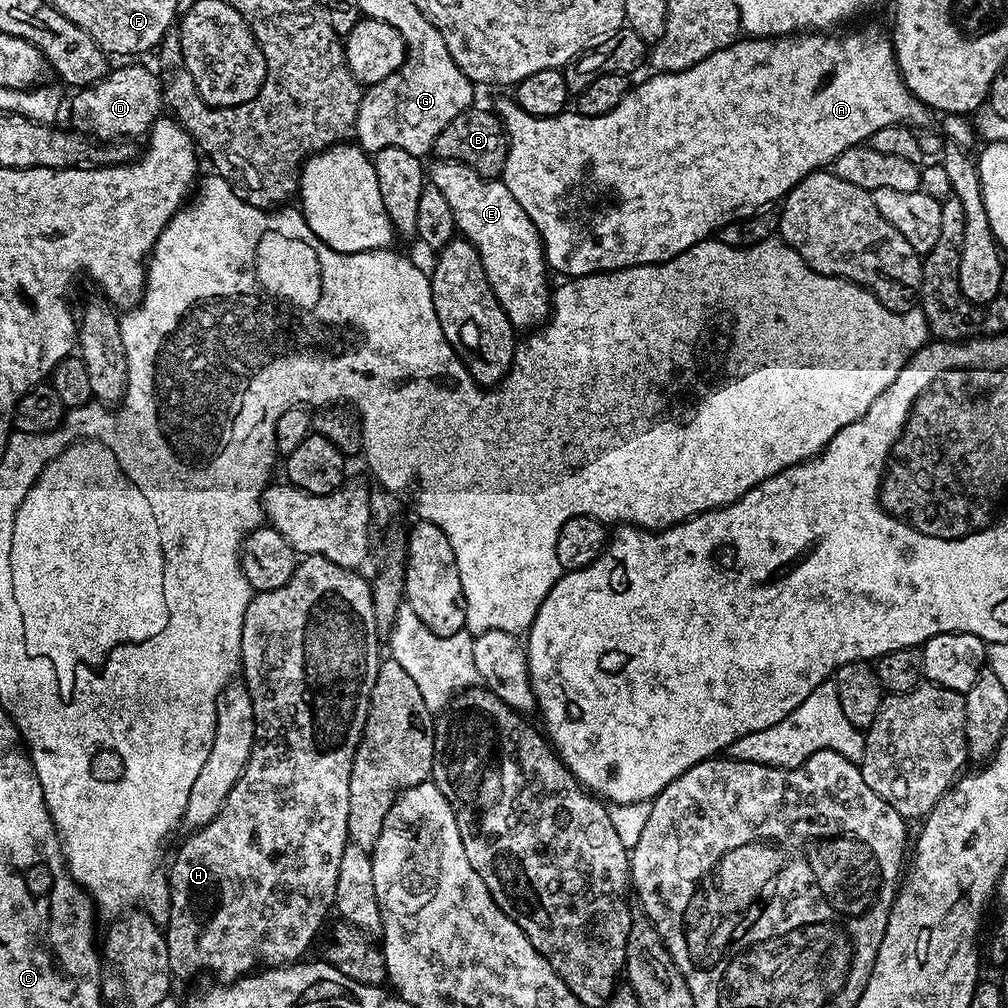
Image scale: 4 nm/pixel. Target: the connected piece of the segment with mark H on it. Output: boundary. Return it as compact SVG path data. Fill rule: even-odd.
M306 556L297 563L294 574L286 586L278 586L278 590L255 593L246 606L246 614L242 622L242 642L240 658L242 661L242 679L254 706L256 719L256 737L250 750L250 758L246 762L246 770L242 778L230 790L230 798L218 810L215 818L205 828L195 829L192 837L181 846L172 860L172 872L167 873L170 889L170 914L166 925L168 938L168 965L172 967L173 977L196 976L199 972L209 972L217 976L217 981L231 982L241 980L257 970L266 968L282 968L297 963L300 956L312 944L312 939L319 932L336 903L336 887L338 886L338 865L342 862L344 847L349 844L348 815L350 814L350 770L354 766L354 754L364 732L364 723L368 717L370 694L374 690L374 678L378 678L380 661L381 629L376 627L374 618L374 602L372 586L367 579L360 577L359 571L338 566L338 562L330 562L330 558Z

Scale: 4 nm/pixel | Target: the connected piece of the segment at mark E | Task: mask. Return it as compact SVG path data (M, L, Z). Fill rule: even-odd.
M440 160L430 168L430 183L438 186L446 197L457 233L478 250L490 290L494 290L494 298L498 298L502 310L506 310L513 328L535 330L541 327L550 311L550 269L538 230L526 210L518 206L518 198L510 194L503 179L487 180L470 170L470 166L452 160Z

